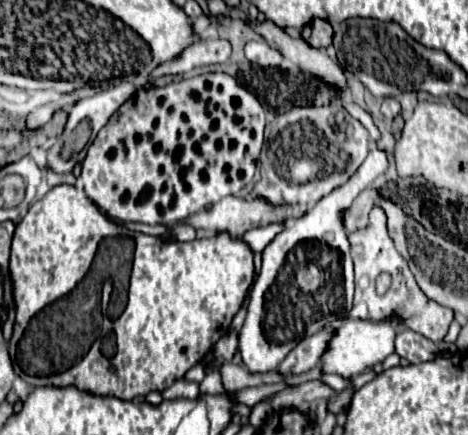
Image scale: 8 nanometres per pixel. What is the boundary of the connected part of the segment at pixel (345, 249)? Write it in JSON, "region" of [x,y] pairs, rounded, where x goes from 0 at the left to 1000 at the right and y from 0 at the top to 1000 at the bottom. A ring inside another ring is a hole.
{"region":[[[799,340],[735,428],[692,451],[645,501],[607,515],[607,529],[564,570],[560,621],[543,648],[526,740],[509,772],[509,800],[530,855],[590,851],[637,782],[667,772],[714,731],[735,731],[752,708],[756,621],[748,561],[731,524],[731,487],[825,391],[825,345]]]}

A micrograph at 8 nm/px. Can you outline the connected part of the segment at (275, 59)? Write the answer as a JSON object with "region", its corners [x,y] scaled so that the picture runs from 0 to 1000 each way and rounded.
{"region":[[[560,92],[530,97],[521,106],[521,120],[526,120],[526,133],[551,152],[594,152],[603,143],[603,124]]]}

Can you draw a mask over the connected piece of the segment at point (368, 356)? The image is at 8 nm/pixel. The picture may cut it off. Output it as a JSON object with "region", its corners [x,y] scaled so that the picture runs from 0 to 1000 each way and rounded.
{"region":[[[833,726],[821,736],[748,736],[744,745],[718,759],[714,782],[705,786],[705,809],[688,818],[688,855],[752,869],[761,860],[774,860],[782,846],[821,832],[825,818],[842,814],[842,777],[855,745],[859,740],[850,726]]]}

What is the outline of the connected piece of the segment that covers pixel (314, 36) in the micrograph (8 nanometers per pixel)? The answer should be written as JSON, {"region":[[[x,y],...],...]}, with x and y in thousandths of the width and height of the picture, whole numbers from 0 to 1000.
{"region":[[[667,46],[650,69],[645,87],[667,106],[667,110],[701,110],[709,101],[709,60],[697,46]]]}

